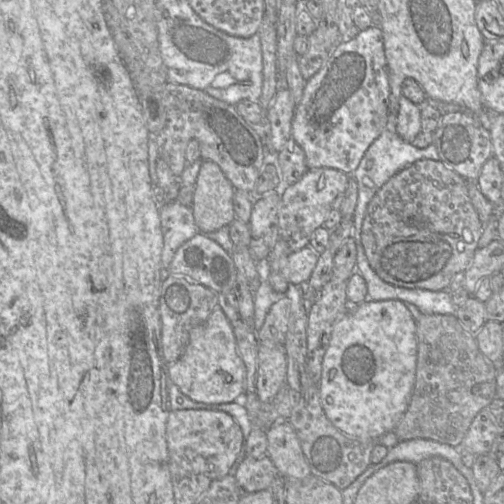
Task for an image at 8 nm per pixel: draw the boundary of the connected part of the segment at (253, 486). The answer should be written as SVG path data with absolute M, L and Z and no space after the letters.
M268 455L260 458L246 456L240 464L235 479L240 496L269 489L279 473Z

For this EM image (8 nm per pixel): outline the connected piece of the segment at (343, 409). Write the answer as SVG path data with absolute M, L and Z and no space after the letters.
M370 300L349 304L346 313L333 327L322 361L319 383L320 401L331 423L354 440L375 440L394 431L406 413L416 380L416 322L401 300Z

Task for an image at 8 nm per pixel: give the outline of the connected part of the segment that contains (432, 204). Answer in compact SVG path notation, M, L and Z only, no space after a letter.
M420 159L393 175L367 205L361 243L370 267L385 282L405 288L448 290L458 272L464 272L478 249L484 225L469 194L468 181L441 160Z

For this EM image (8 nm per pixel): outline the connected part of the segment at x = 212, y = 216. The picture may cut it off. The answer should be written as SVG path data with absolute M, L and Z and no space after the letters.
M203 160L196 179L191 209L199 232L209 233L228 226L235 219L234 187L220 167Z

